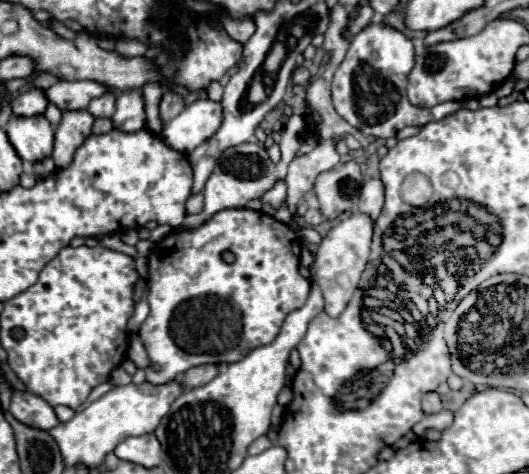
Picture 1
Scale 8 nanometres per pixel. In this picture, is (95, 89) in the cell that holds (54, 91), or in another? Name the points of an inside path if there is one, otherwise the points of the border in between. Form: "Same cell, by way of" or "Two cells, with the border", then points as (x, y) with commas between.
Same cell, by way of (74, 86)

